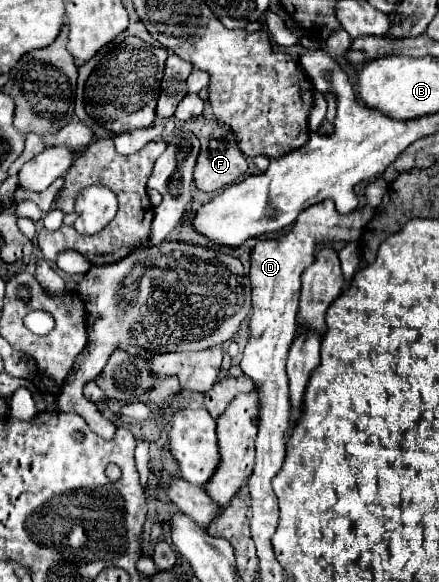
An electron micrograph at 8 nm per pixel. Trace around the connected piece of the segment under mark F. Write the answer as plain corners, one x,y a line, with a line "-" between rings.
196,117
190,119
182,125
182,129
192,131
198,139
200,139
200,155
194,167
194,183
200,191
204,193
214,193
218,189
224,189
232,183
236,183
246,171
248,171
248,163
244,159
244,155
238,149
236,143
236,135
232,131
228,131
224,125
220,125
216,119
206,119
206,117

